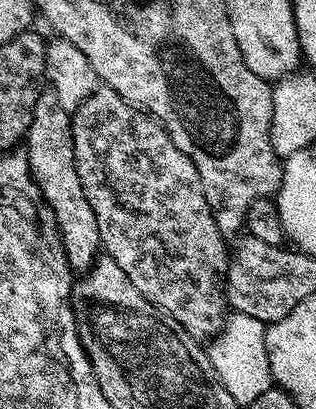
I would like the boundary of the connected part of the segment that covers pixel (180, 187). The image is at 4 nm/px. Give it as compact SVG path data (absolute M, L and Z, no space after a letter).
M105 84L99 85L98 89L93 90L72 111L70 123L72 124L76 172L80 176L80 184L84 188L84 196L88 196L88 204L92 204L92 212L98 221L98 231L102 237L101 249L112 260L116 260L116 264L120 264L120 268L124 268L124 276L128 276L128 280L132 280L132 284L136 284L138 291L152 305L159 306L164 313L172 316L175 324L180 328L184 328L192 337L206 340L217 334L221 330L223 321L228 314L222 283L228 265L228 246L226 250L227 239L216 224L213 209L206 199L206 189L202 187L202 181L196 172L196 164L192 164L192 160L188 156L184 156L184 152L180 152L180 148L176 148L176 144L172 144L169 132L151 114L146 113L145 110L138 109L137 106L133 106L128 100L124 100L124 96L120 96L111 86Z

